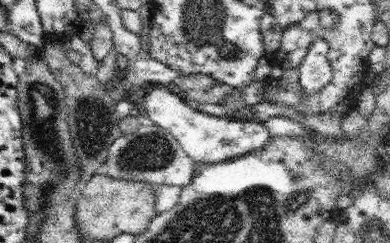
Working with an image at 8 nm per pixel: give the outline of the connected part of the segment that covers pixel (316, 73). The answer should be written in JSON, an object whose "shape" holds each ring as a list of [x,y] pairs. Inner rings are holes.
{"shape":[[[316,38],[299,66],[301,96],[318,94],[324,86],[330,84],[333,77],[332,65],[328,59],[329,45],[322,38]]]}

